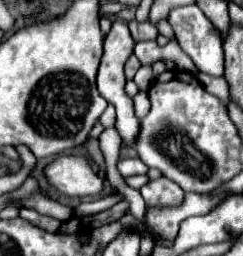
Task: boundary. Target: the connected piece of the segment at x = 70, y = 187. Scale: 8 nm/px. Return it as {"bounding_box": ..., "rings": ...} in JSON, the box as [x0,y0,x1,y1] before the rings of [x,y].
{"bounding_box":[44,156,104,196],"rings":[[[62,156],[44,170],[50,186],[66,196],[94,196],[104,190],[104,180],[82,156]]]}

